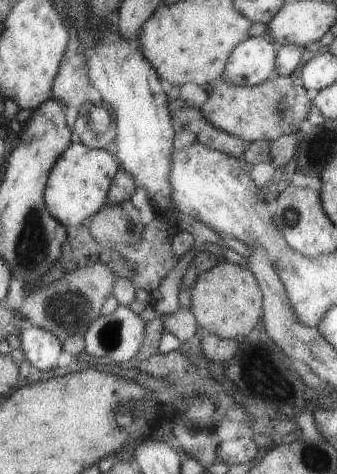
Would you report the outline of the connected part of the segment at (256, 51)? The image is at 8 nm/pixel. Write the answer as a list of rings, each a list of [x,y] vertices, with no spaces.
[[[249,36],[230,54],[222,79],[241,86],[266,81],[273,76],[275,59],[282,47],[270,36]]]

